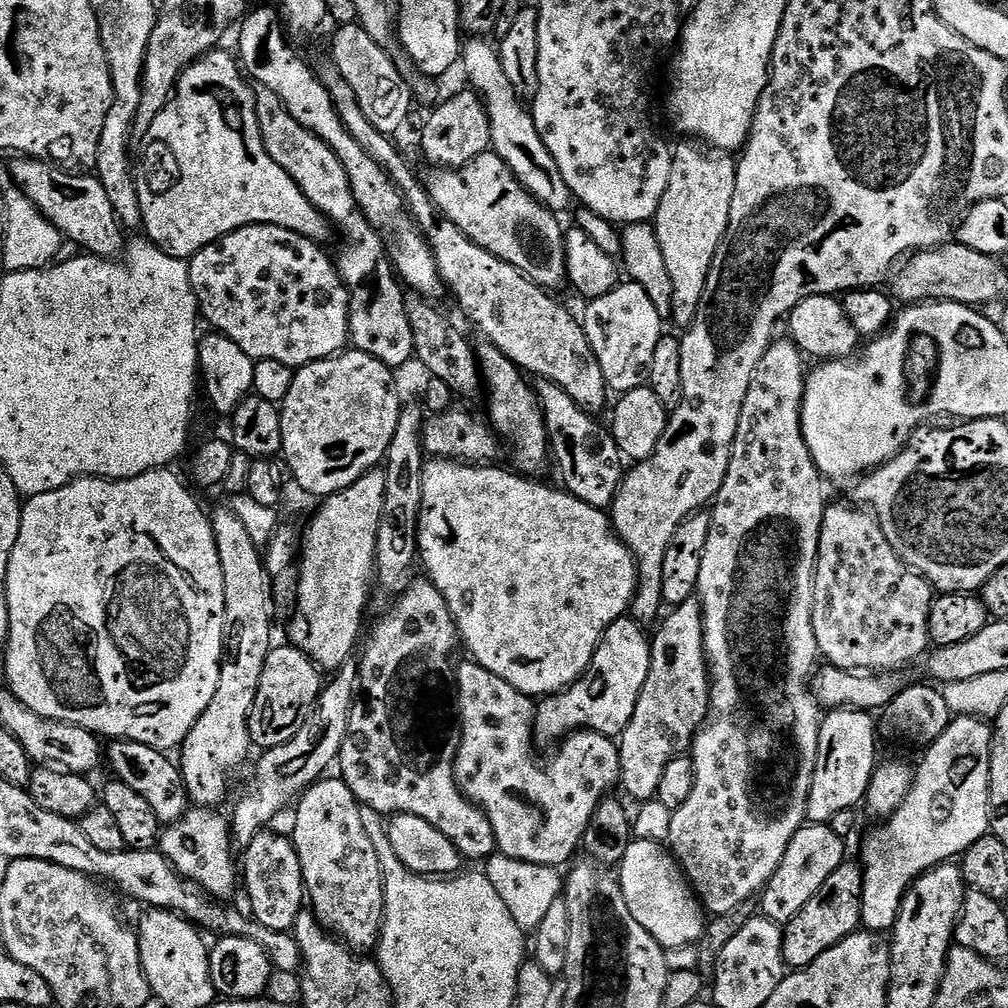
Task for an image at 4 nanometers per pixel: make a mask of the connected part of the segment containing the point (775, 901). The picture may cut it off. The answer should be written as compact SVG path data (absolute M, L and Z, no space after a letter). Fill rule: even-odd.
M805 823L803 828L796 831L794 838L790 838L790 846L786 846L786 854L782 854L782 862L778 862L778 870L774 870L770 882L758 897L762 915L775 924L789 924L800 913L802 906L806 906L806 902L822 890L826 878L830 878L830 874L845 863L844 846L846 840L834 834L829 825Z

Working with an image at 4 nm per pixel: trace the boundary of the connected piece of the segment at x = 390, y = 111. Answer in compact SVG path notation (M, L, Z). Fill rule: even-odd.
M355 22L342 24L335 29L332 36L331 63L335 64L342 78L354 90L358 102L362 106L362 114L374 122L379 132L396 134L395 132L408 120L408 111L414 105L414 97L408 89L408 83L400 77L400 71L394 66L388 52L362 30L362 26Z

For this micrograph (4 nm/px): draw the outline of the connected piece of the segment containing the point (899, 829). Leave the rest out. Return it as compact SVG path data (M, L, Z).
M957 716L952 723L946 726L946 730L932 744L927 745L924 757L917 763L914 768L912 777L912 785L906 794L906 798L900 806L896 808L895 814L887 817L886 822L881 828L876 828L864 840L864 845L860 848L859 863L862 865L864 874L864 889L862 890L862 906L860 907L861 925L869 932L877 934L887 933L894 925L898 918L898 910L902 906L902 898L908 893L908 888L916 879L924 872L936 868L939 864L947 864L955 861L957 858L963 857L966 850L970 850L970 846L974 846L974 842L978 842L978 838L989 835L990 832L990 758L992 757L992 733L994 731L991 723L985 722L978 716Z

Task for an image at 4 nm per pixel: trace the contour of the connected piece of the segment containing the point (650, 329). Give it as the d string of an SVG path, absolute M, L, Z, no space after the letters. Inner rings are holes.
M621 282L610 294L602 298L587 301L582 323L584 333L602 366L609 389L613 393L623 394L635 388L645 387L650 376L652 359L662 337L662 317L650 302L646 290L631 282Z

